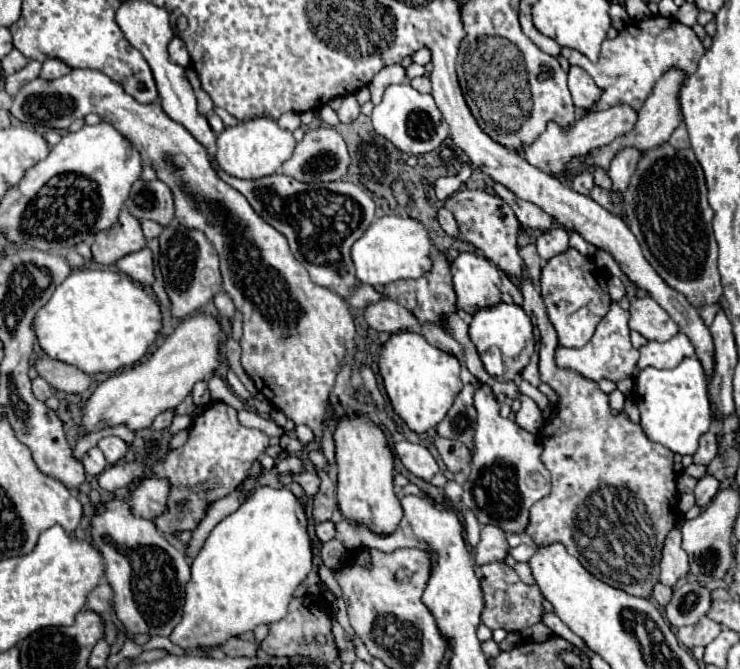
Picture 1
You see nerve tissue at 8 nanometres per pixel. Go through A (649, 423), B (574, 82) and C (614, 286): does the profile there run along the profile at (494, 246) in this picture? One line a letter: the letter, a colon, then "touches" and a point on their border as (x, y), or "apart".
A: apart
B: apart
C: apart

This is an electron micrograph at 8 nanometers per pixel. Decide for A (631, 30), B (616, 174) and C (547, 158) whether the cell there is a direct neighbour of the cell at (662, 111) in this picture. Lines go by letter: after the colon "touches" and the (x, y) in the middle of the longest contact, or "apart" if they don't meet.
A: touches (659, 78)
B: touches (621, 149)
C: touches (617, 137)

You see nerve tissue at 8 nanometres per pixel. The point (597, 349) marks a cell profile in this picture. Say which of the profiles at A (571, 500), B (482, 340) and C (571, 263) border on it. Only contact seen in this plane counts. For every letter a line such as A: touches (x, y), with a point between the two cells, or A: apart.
A: touches (571, 368)
B: apart
C: touches (593, 332)

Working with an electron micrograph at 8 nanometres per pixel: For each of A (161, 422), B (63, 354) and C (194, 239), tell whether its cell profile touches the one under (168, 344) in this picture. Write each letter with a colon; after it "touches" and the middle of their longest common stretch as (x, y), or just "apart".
A: touches (160, 413)
B: touches (137, 362)
C: touches (188, 315)

